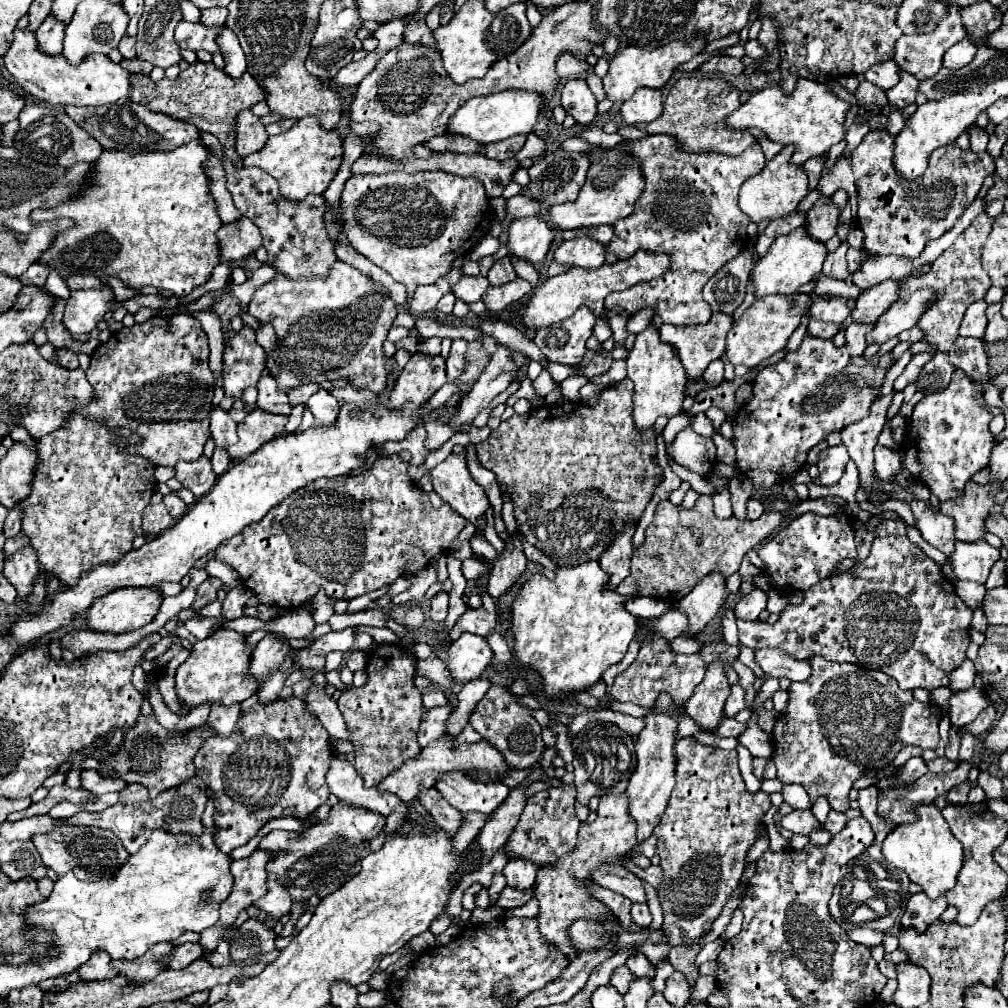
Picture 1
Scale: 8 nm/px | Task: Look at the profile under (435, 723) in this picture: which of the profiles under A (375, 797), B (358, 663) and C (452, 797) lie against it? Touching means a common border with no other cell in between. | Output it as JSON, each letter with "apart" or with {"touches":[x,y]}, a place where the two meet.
{"A":"apart","B":"apart","C":"apart"}

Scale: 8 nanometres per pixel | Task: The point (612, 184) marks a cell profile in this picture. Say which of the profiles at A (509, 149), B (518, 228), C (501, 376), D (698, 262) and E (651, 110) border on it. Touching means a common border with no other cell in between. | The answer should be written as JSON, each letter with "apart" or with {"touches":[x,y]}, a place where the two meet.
{"A":"apart","B":{"touches":[549,223]},"C":"apart","D":{"touches":[642,177]},"E":"apart"}

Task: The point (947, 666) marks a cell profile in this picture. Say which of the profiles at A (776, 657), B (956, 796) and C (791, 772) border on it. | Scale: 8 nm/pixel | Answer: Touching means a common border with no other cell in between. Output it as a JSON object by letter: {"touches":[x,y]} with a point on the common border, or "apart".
{"A":{"touches":[782,651]},"B":"apart","C":{"touches":[864,667]}}

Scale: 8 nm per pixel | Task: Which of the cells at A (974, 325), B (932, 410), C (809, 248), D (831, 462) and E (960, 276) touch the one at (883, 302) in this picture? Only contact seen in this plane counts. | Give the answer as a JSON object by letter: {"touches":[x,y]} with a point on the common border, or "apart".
{"A":"apart","B":"apart","C":"apart","D":"apart","E":{"touches":[898,289]}}

